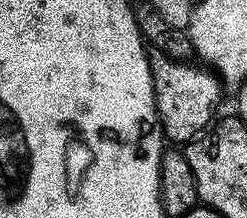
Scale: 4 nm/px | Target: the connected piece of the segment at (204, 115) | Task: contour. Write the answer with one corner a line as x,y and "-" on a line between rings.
155,49
148,51
148,64
163,138
172,145
187,145
205,134
218,115
216,110
220,107
222,88
220,76
199,62
175,59

